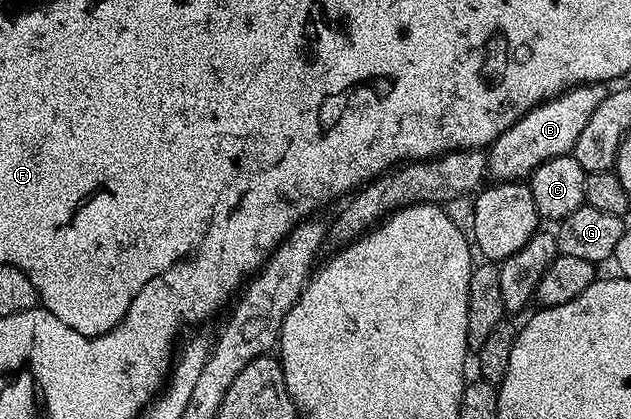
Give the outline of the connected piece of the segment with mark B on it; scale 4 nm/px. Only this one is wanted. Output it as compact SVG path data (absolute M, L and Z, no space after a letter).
M601 83L576 85L552 101L536 105L523 119L519 119L510 129L503 131L487 149L487 173L494 182L520 181L528 179L547 159L568 157L579 139L579 131L587 127L595 107L603 103L606 86Z

